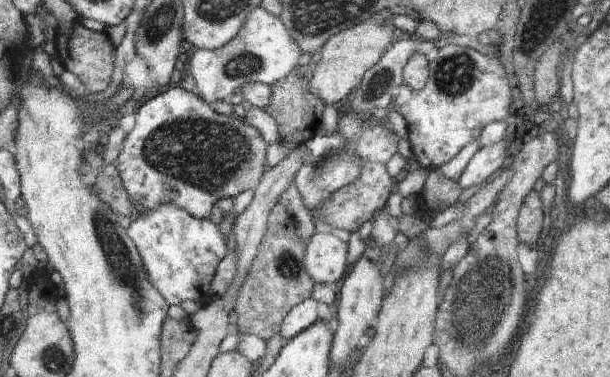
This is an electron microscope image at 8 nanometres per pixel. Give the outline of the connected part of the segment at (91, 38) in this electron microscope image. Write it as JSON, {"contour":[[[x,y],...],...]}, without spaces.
{"contour":[[[79,19],[72,23],[59,23],[55,30],[56,58],[63,68],[77,76],[92,93],[107,90],[112,80],[117,43],[111,41],[104,32],[88,30]]]}

